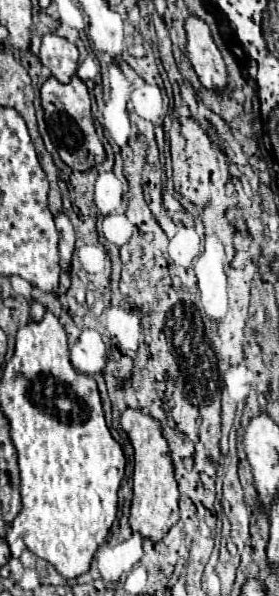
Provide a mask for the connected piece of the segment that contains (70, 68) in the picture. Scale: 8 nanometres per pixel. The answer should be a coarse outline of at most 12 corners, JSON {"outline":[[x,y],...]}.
{"outline":[[45,35],[39,59],[57,81],[69,83],[79,51],[59,35]]}

